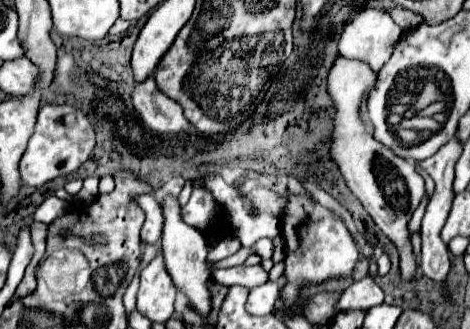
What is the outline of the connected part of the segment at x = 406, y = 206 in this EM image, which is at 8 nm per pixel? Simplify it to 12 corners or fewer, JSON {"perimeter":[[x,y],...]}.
{"perimeter":[[337,57],[331,157],[397,247],[401,279],[417,257],[407,225],[425,185],[375,141],[359,101],[377,75]]}

